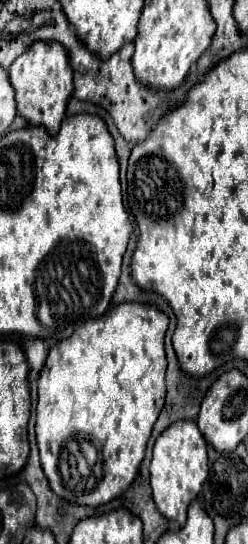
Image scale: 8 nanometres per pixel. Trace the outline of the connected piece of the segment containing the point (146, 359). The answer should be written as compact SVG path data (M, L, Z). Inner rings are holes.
M120 303L100 319L90 319L88 323L80 325L68 339L50 349L38 379L36 437L42 469L58 497L78 505L102 505L122 495L138 475L146 443L166 397L166 329L168 315L158 307L142 303ZM84 441L90 441L96 447L96 465L90 465L84 457Z

